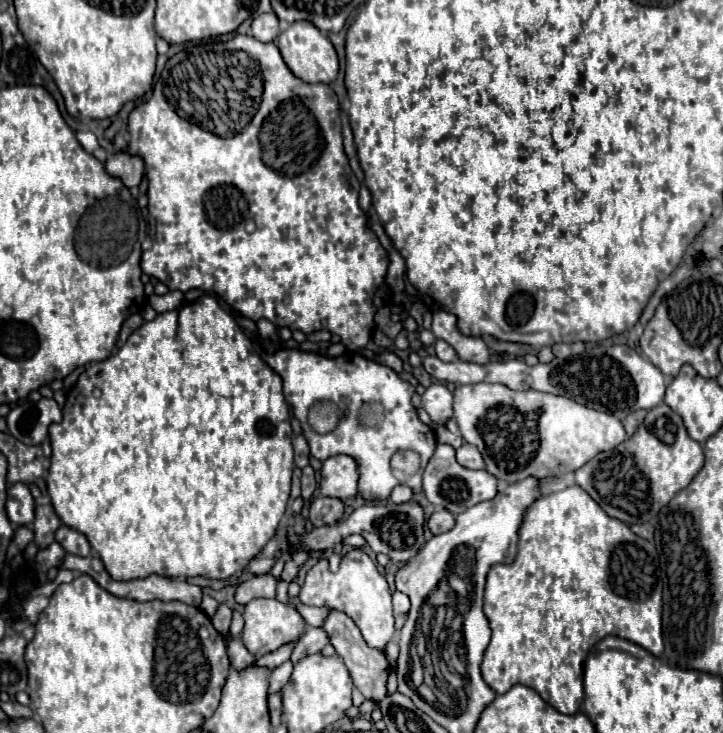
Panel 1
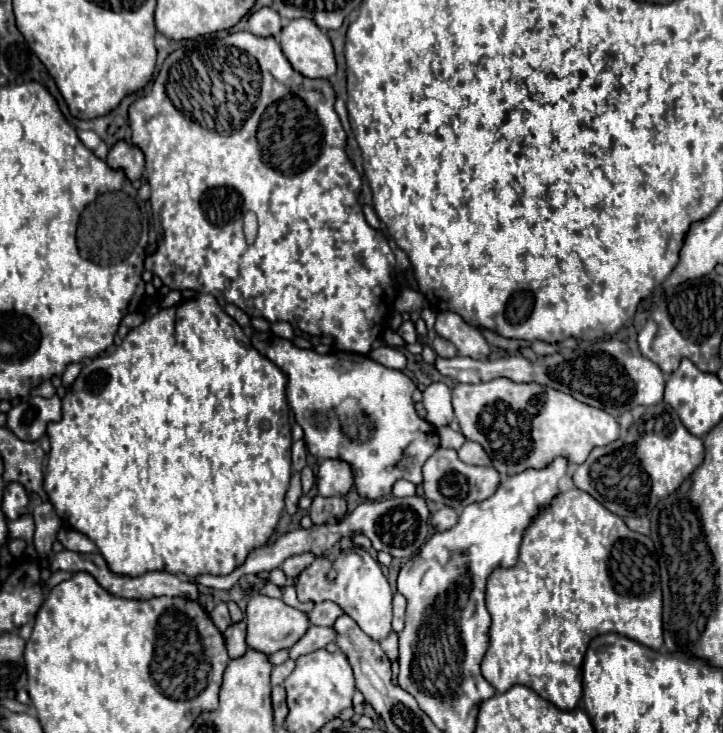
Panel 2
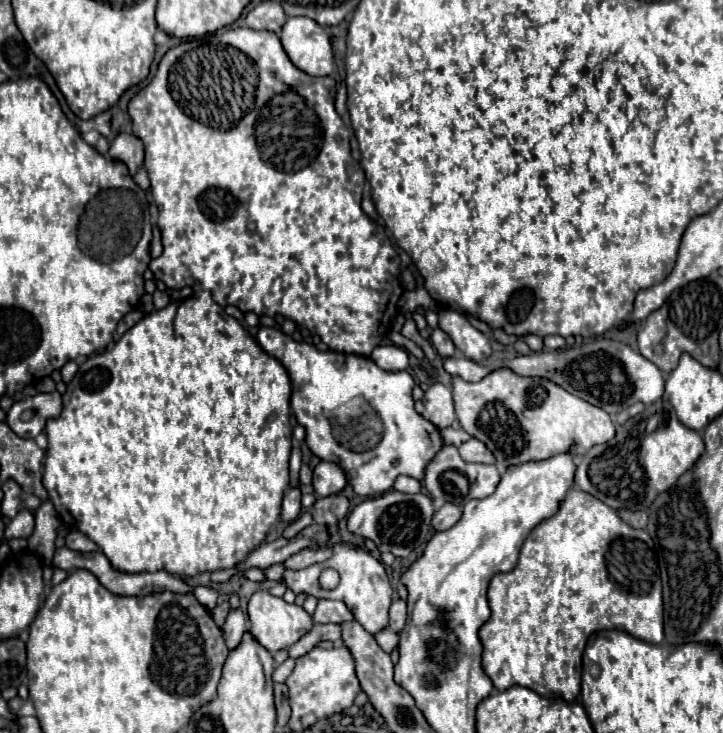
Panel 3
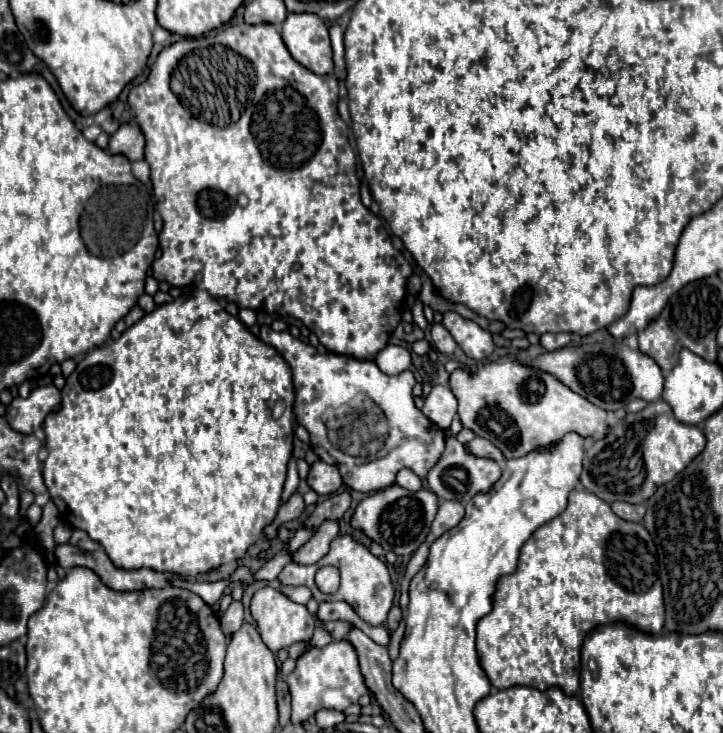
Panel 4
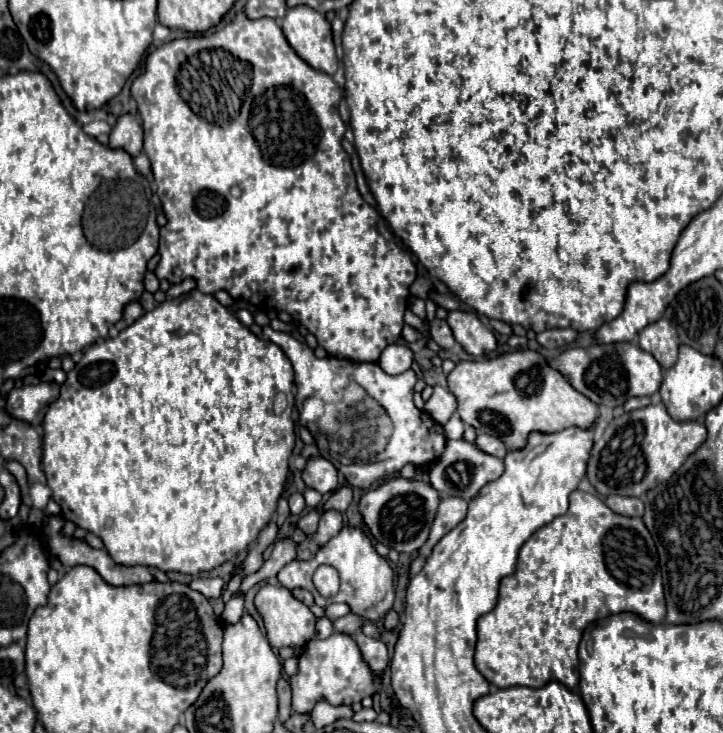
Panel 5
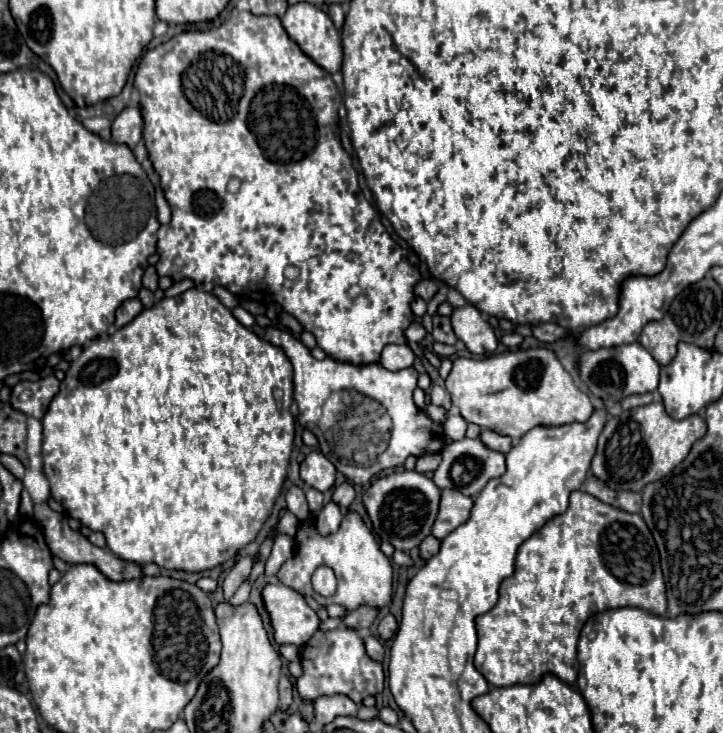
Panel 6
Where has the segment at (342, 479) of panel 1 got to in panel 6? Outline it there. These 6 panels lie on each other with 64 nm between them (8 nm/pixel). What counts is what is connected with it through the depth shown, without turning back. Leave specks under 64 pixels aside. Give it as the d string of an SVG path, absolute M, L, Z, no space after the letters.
M310 452L304 462L300 464L300 476L302 480L320 490L320 492L326 492L334 486L334 478L336 478L336 468L334 464L320 452Z

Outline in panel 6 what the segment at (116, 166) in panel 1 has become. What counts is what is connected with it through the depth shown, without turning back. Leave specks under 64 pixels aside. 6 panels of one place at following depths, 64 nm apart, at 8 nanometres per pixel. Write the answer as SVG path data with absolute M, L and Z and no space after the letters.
M140 106L124 108L112 122L112 142L134 148L142 138L142 126L144 126L144 120L142 120Z

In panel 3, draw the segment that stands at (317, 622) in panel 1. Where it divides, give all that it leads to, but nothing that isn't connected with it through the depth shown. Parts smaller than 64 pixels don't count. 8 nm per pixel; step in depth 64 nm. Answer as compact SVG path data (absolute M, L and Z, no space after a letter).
M321 599L318 601L314 612L314 622L326 624L326 622L350 622L354 620L354 614L348 610L344 602Z

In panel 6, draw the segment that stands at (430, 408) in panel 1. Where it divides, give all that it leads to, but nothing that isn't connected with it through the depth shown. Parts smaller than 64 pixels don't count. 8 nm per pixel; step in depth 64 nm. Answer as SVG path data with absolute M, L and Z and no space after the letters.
M432 386L432 388L430 388L430 400L432 400L432 404L436 404L436 406L444 406L446 410L452 406L450 400L448 400L448 396L446 396L446 390L444 390L442 386Z

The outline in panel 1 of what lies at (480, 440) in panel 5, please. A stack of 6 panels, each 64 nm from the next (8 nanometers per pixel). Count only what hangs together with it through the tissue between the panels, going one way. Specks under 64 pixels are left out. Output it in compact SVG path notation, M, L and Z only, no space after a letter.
M464 442L458 450L456 450L456 460L466 466L466 468L472 468L472 470L478 470L478 468L484 468L484 458L480 456L480 452L476 452L476 448L472 448L472 444Z

